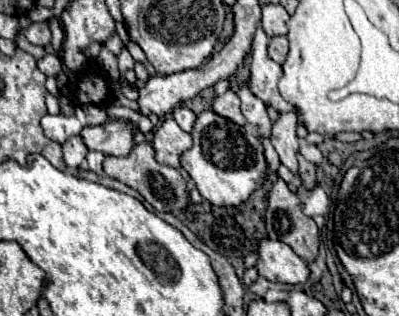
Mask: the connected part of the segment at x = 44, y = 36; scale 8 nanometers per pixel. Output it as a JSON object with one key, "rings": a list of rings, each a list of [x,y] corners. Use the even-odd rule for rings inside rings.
{"rings":[[[40,22],[40,24],[32,24],[30,28],[24,30],[24,36],[32,42],[32,44],[38,44],[38,46],[48,46],[50,44],[50,28],[46,22]]]}

